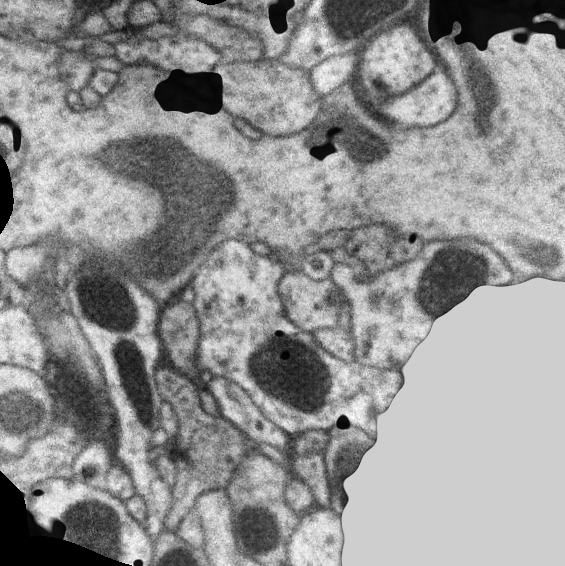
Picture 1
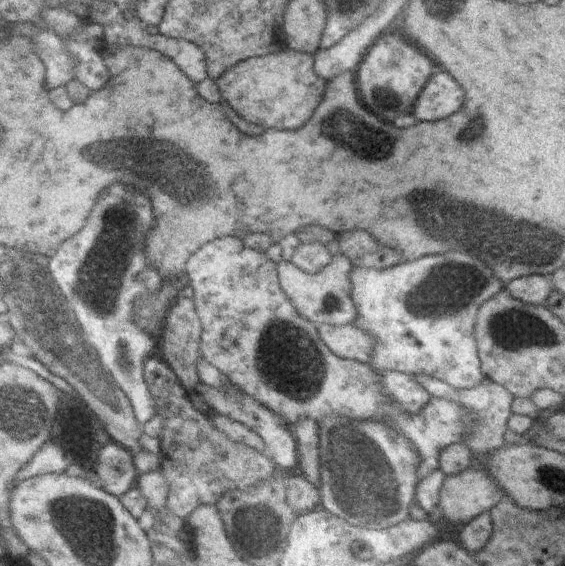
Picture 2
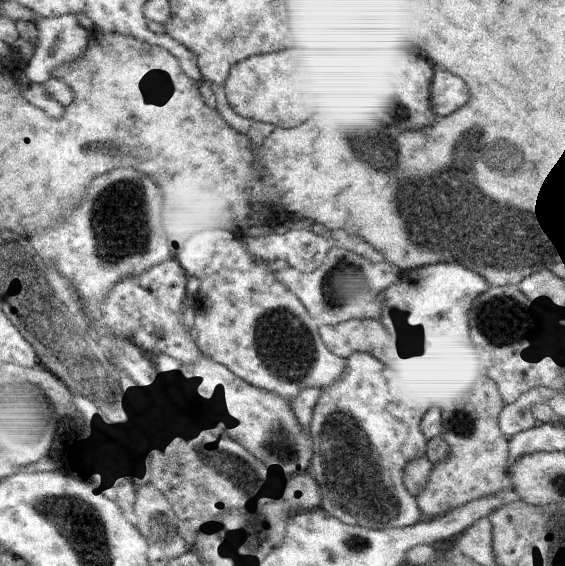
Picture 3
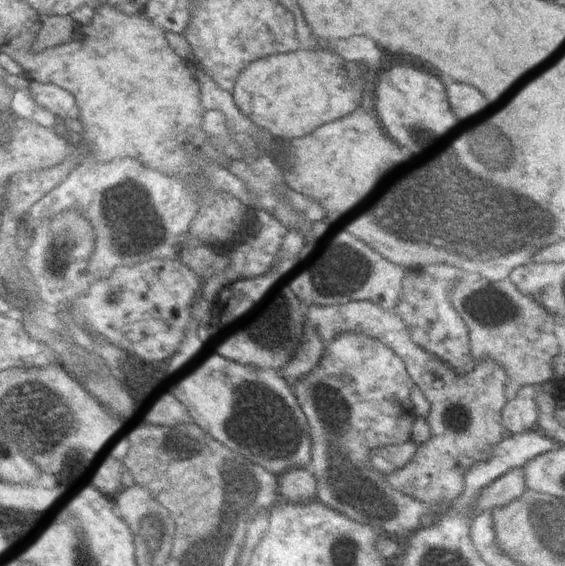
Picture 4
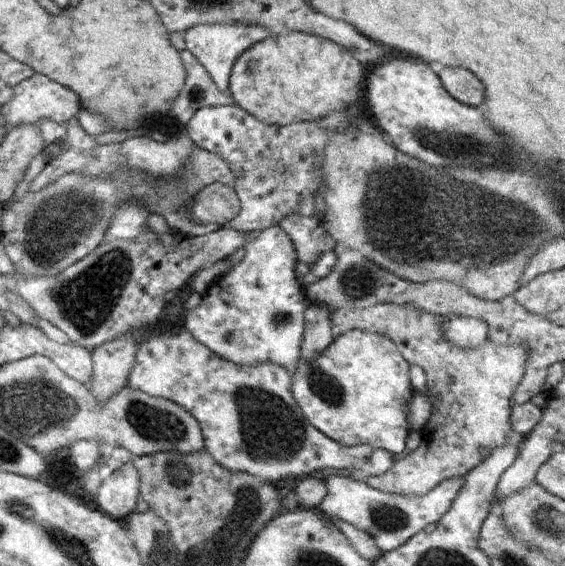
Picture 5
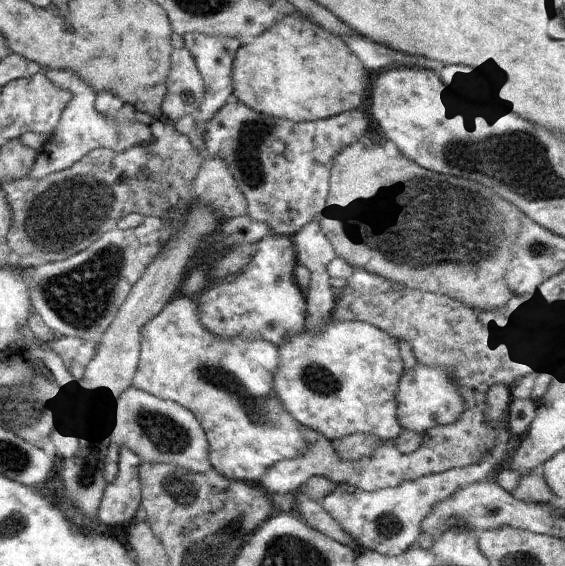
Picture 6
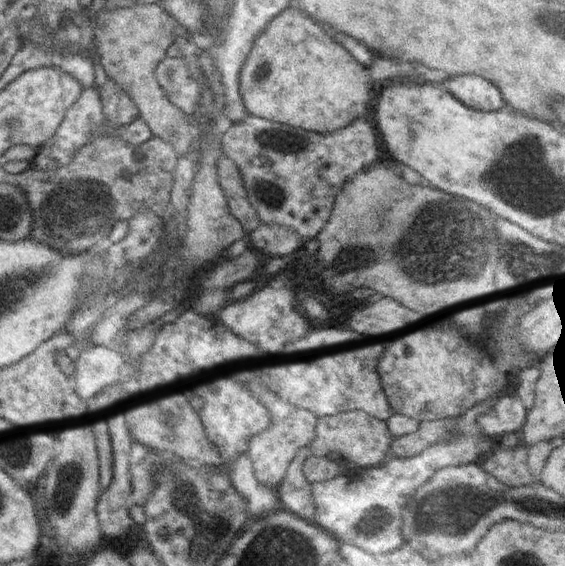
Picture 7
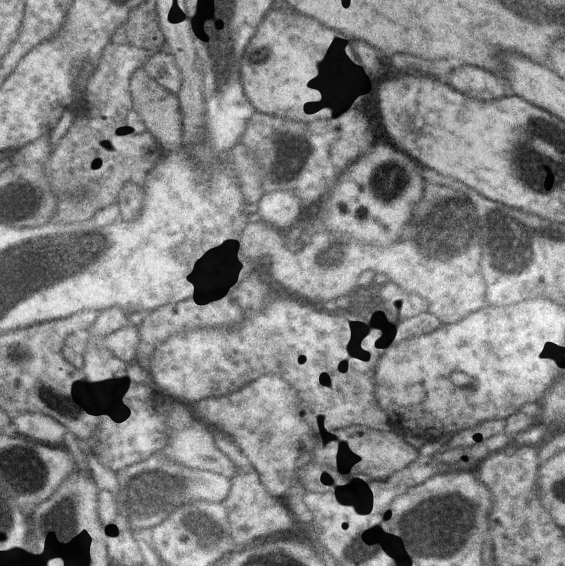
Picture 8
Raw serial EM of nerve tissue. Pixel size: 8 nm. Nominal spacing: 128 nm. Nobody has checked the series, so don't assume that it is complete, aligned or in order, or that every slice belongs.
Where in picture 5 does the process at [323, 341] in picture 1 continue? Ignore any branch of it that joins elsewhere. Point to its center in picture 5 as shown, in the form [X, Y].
[471, 391]

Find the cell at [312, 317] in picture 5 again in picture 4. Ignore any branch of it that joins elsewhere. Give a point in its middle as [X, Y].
[311, 355]

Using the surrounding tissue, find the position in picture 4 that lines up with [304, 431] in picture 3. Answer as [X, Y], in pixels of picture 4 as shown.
[295, 422]

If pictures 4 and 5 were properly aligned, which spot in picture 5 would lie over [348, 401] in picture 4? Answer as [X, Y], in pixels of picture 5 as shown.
[354, 408]

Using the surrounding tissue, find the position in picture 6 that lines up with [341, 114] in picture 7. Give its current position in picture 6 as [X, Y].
[337, 103]

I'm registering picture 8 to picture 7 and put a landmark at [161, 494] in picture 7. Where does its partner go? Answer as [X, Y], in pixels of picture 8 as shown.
[164, 504]

